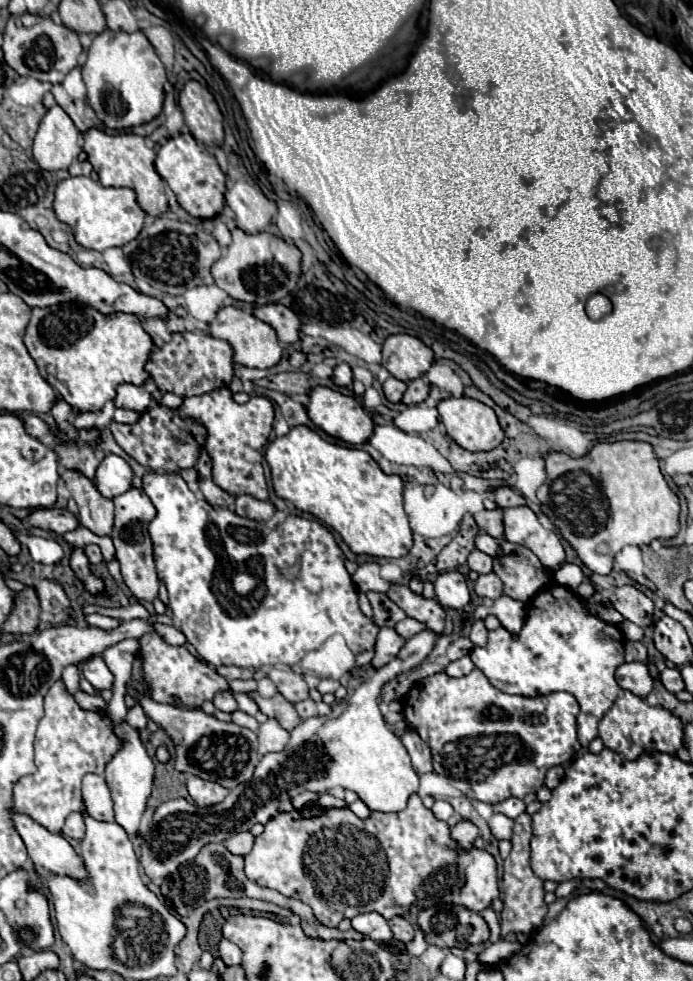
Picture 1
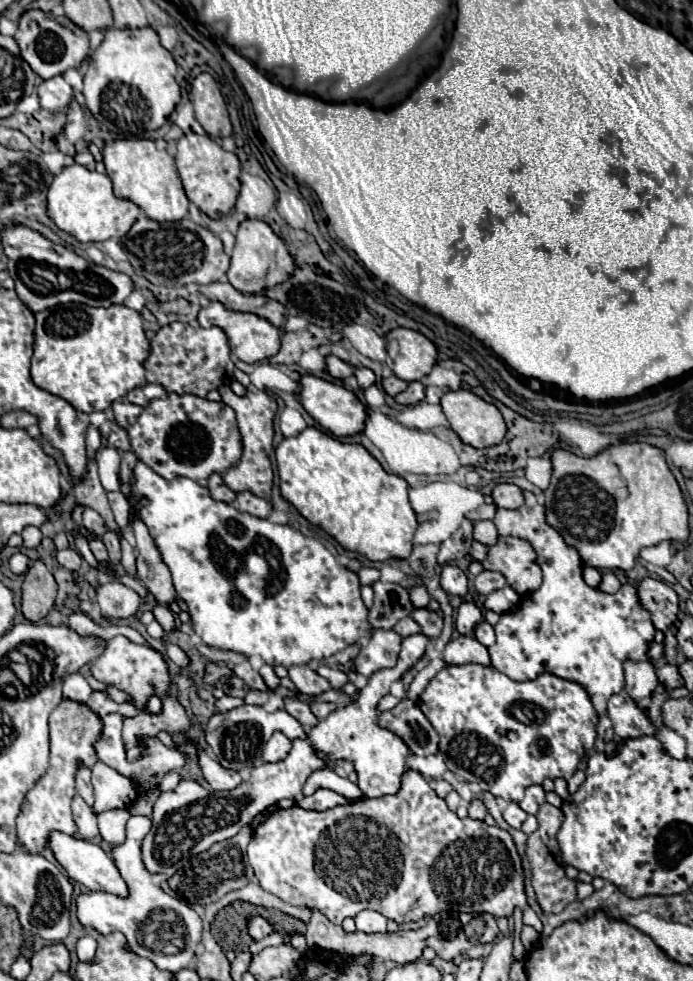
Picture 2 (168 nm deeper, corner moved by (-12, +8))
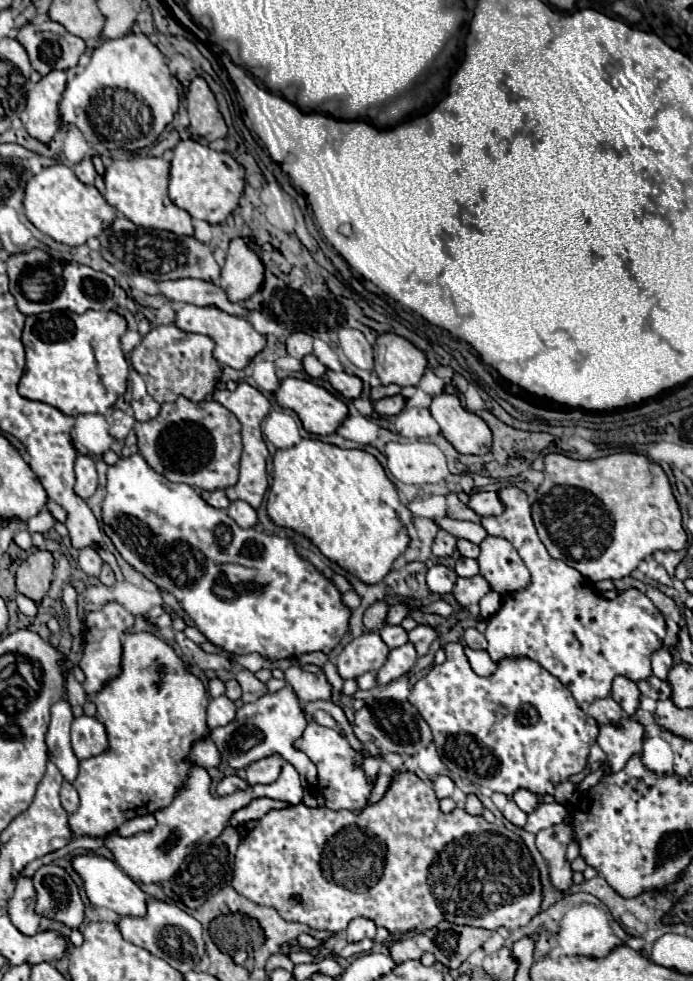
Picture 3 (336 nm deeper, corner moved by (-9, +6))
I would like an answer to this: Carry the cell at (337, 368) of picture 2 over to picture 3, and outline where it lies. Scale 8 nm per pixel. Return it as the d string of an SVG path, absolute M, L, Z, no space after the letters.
M305 355L303 359L301 359L301 363L303 363L303 371L309 375L309 377L313 377L313 379L319 379L319 377L323 377L325 375L325 365L323 363L319 363L319 359L315 357L315 355Z

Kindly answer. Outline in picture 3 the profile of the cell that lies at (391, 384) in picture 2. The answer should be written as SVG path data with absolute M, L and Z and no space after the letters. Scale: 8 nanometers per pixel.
M381 385L381 387L375 387L371 389L371 399L377 401L377 399L383 399L383 397L393 397L393 395L399 395L401 389L397 385Z

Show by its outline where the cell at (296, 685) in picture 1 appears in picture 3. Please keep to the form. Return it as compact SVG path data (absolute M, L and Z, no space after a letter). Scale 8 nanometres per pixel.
M291 665L285 669L287 683L295 689L295 693L305 701L329 701L331 699L331 685L325 677L325 673L307 673L301 671L299 665Z

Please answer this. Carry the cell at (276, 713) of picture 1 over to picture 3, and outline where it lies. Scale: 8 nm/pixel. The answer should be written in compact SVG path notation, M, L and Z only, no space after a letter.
M307 723L303 735L293 743L295 749L303 751L317 767L317 783L315 783L315 793L319 793L325 799L325 805L333 811L341 811L341 809L349 809L353 813L361 813L367 803L369 803L369 795L373 789L373 783L367 781L363 767L363 761L367 757L371 757L371 753L365 751L355 751L347 739L337 733L335 729L329 727L319 727L317 723Z

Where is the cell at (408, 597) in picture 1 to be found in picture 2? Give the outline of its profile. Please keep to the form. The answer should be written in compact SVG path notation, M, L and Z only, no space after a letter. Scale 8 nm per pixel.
M420 607L420 609L414 609L412 617L422 627L422 633L428 635L430 639L436 639L440 635L442 623L444 623L444 617L442 617L440 611L430 611L426 607Z

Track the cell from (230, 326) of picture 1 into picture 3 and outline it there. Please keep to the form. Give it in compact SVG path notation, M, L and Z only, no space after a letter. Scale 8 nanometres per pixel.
M183 305L181 309L175 311L175 321L173 321L181 331L187 333L201 333L207 335L215 341L215 349L213 349L213 357L221 363L221 365L229 365L233 369L243 369L267 343L267 339L263 335L259 335L251 323L247 323L243 317L235 317L229 315L217 307L197 307L197 305Z

